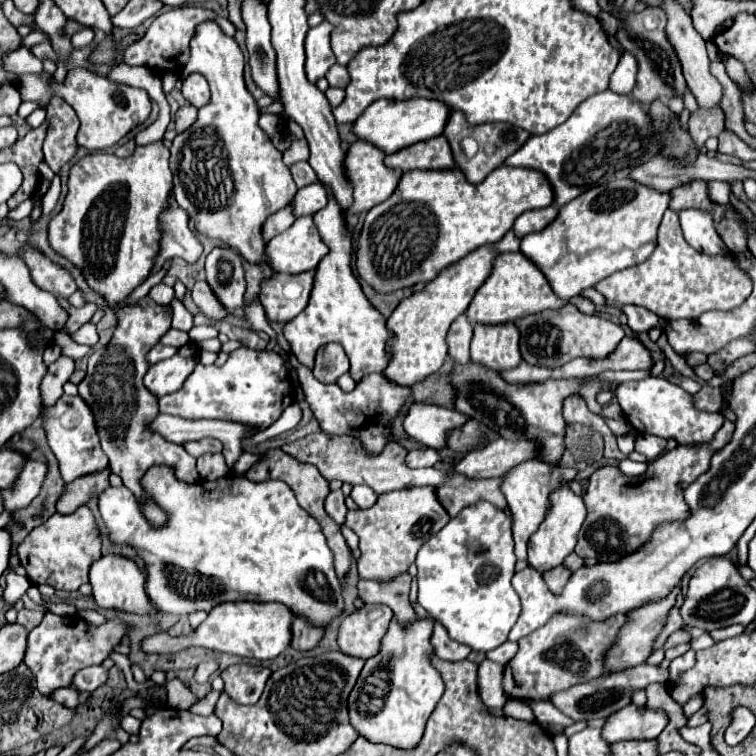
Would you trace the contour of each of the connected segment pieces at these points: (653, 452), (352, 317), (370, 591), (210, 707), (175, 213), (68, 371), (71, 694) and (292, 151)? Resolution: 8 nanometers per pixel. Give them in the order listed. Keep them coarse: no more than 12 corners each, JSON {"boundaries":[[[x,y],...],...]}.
{"boundaries":[[[638,435],[634,449],[648,461],[666,449],[666,439]],[[332,191],[314,223],[330,251],[306,309],[284,325],[312,369],[340,343],[350,375],[386,369],[394,333],[352,275],[352,231]],[[410,575],[390,581],[360,579],[364,603],[384,603],[406,623],[410,605]],[[212,690],[203,700],[190,708],[190,712],[208,716],[220,696]],[[168,197],[160,215],[160,251],[150,275],[168,259],[194,263],[202,245],[190,231],[188,213]],[[60,355],[44,377],[44,405],[54,405],[74,373],[74,359]],[[72,687],[54,689],[52,699],[76,707],[78,691]],[[305,138],[292,141],[283,153],[283,161],[291,167],[307,161],[310,155]]]}

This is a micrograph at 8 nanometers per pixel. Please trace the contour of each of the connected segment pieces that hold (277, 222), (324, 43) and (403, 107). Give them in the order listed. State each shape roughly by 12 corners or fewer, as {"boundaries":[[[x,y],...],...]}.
{"boundaries":[[[292,207],[270,215],[262,227],[264,241],[286,231],[294,223]],[[326,21],[308,29],[306,75],[316,83],[336,63]],[[374,101],[352,133],[390,155],[442,133],[448,105]]]}

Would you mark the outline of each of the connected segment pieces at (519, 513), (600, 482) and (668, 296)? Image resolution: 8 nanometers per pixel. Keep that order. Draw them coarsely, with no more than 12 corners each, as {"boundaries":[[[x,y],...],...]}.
{"boundaries":[[[524,461],[502,477],[516,557],[548,511],[548,493],[574,468]],[[734,423],[624,475],[596,469],[574,551],[618,561],[684,521],[684,489]],[[668,209],[654,253],[596,289],[664,319],[728,311],[750,295],[730,255],[688,247]]]}

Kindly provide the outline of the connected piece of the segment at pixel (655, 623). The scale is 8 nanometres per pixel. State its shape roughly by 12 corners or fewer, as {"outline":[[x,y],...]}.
{"outline":[[668,599],[630,613],[606,665],[622,671],[646,661],[674,605]]}

